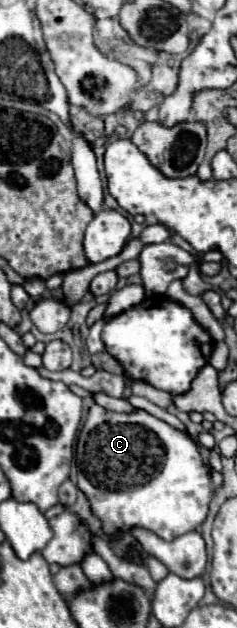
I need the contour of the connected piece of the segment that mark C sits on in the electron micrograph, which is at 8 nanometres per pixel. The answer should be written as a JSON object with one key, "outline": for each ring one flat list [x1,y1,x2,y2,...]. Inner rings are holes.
{"outline":[[93,405,79,433,77,467,77,485,85,493,93,515,99,517,103,533,109,537,119,539,121,531,129,533,133,527,143,527,165,541,173,541,183,533,199,529,207,517,213,485,209,471,203,465,199,443,189,435,189,431,179,431,143,409,135,409,133,413,115,413]]}

